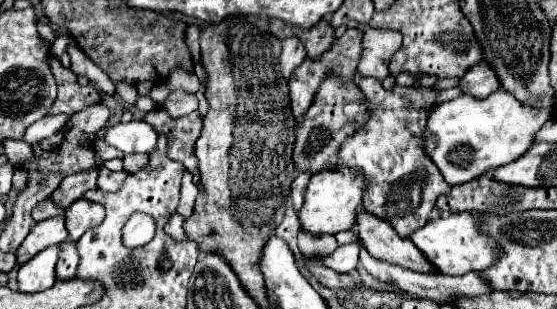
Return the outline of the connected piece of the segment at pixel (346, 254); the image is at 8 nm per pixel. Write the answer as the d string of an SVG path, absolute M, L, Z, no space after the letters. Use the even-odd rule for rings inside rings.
M355 241L355 243L349 243L349 245L339 245L327 259L325 259L325 265L331 267L333 271L339 271L339 273L353 273L357 269L357 263L359 263L359 251L361 251L361 243Z

